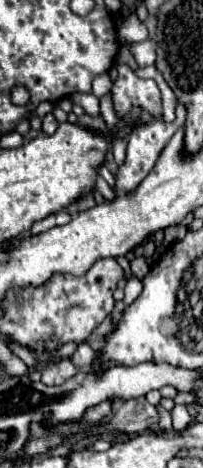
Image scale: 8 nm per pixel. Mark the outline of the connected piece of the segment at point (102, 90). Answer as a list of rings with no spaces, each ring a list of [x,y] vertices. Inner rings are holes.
[[[101,73],[101,75],[97,75],[95,79],[93,79],[93,95],[95,97],[101,97],[101,95],[105,95],[105,93],[109,93],[111,91],[111,79],[109,79],[109,73]]]

